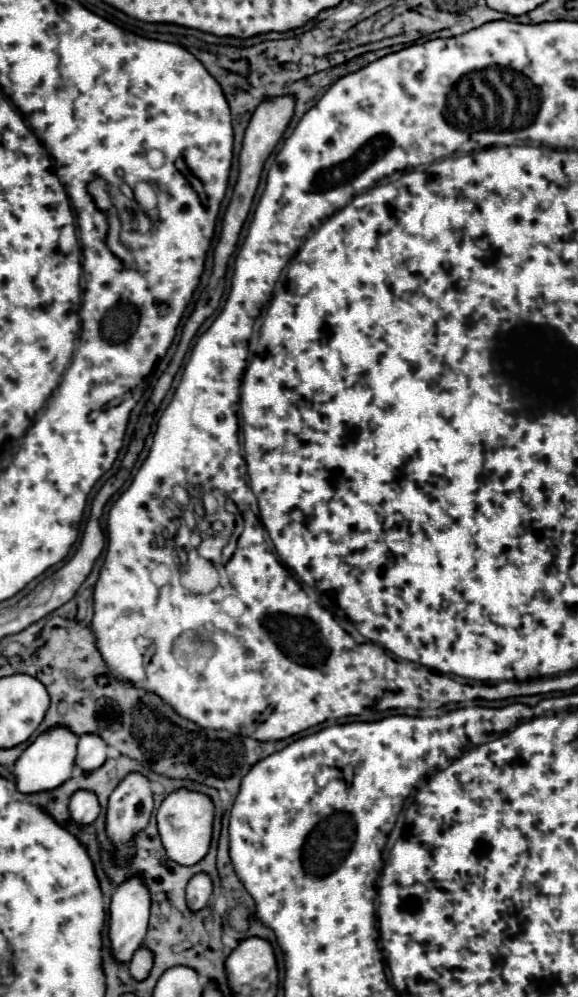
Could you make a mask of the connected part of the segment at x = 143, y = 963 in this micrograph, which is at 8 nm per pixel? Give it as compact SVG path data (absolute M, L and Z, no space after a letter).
M140 947L136 953L134 953L134 957L132 957L132 961L130 961L130 975L136 979L136 981L144 981L144 977L148 977L148 973L150 973L150 969L152 969L152 963L154 963L154 959L152 959L152 953L148 951L148 949L144 949L144 947Z

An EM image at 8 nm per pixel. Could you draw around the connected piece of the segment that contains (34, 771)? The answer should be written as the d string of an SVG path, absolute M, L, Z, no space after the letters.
M56 727L40 733L32 745L18 757L14 763L14 777L16 777L16 789L20 793L40 793L50 791L68 781L74 773L74 757L76 757L76 745L78 735L68 731L66 727Z

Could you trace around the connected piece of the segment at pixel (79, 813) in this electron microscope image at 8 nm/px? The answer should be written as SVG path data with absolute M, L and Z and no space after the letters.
M76 791L70 799L68 805L70 817L80 823L80 825L90 825L98 813L100 813L100 805L98 805L98 797L94 793L88 791Z

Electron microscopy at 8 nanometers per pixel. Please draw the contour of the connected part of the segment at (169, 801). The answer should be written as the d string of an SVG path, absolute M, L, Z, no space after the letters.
M188 789L174 791L162 801L156 813L156 821L168 859L190 867L208 853L210 839L212 839L212 821L214 821L214 803L210 797Z

